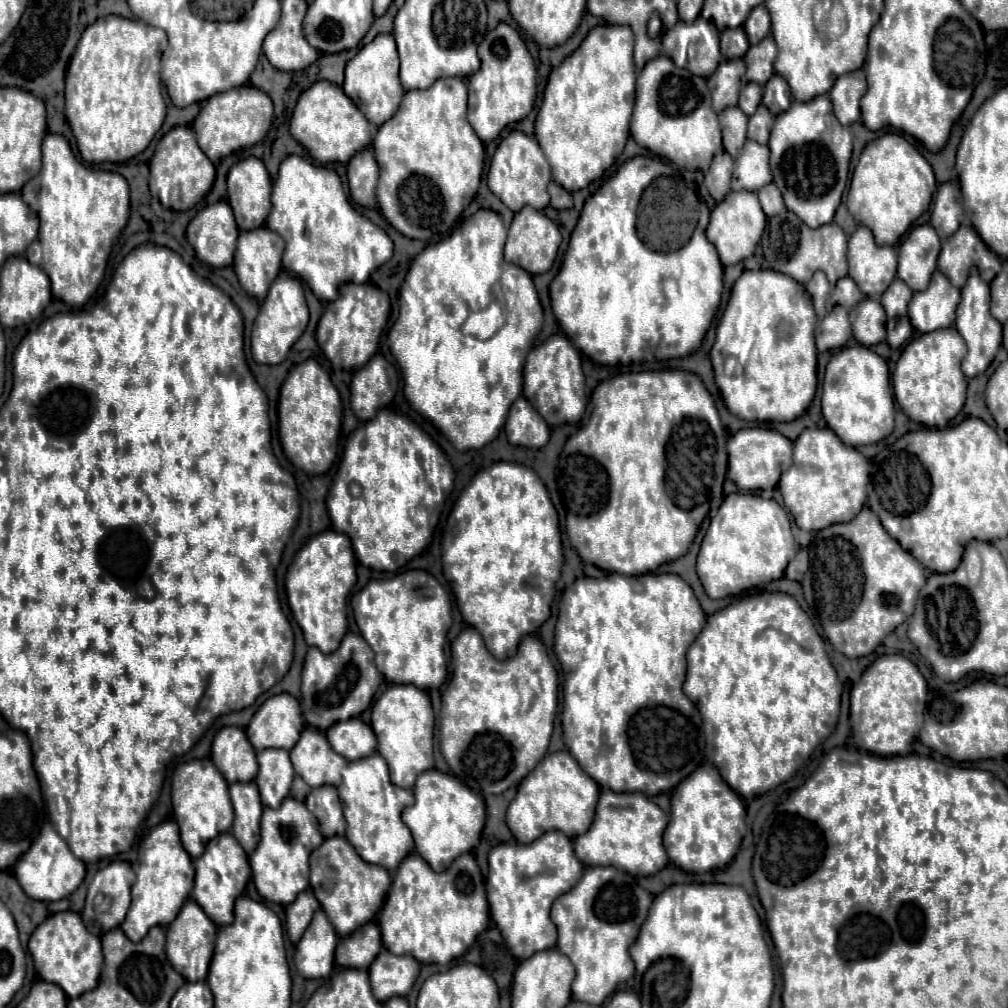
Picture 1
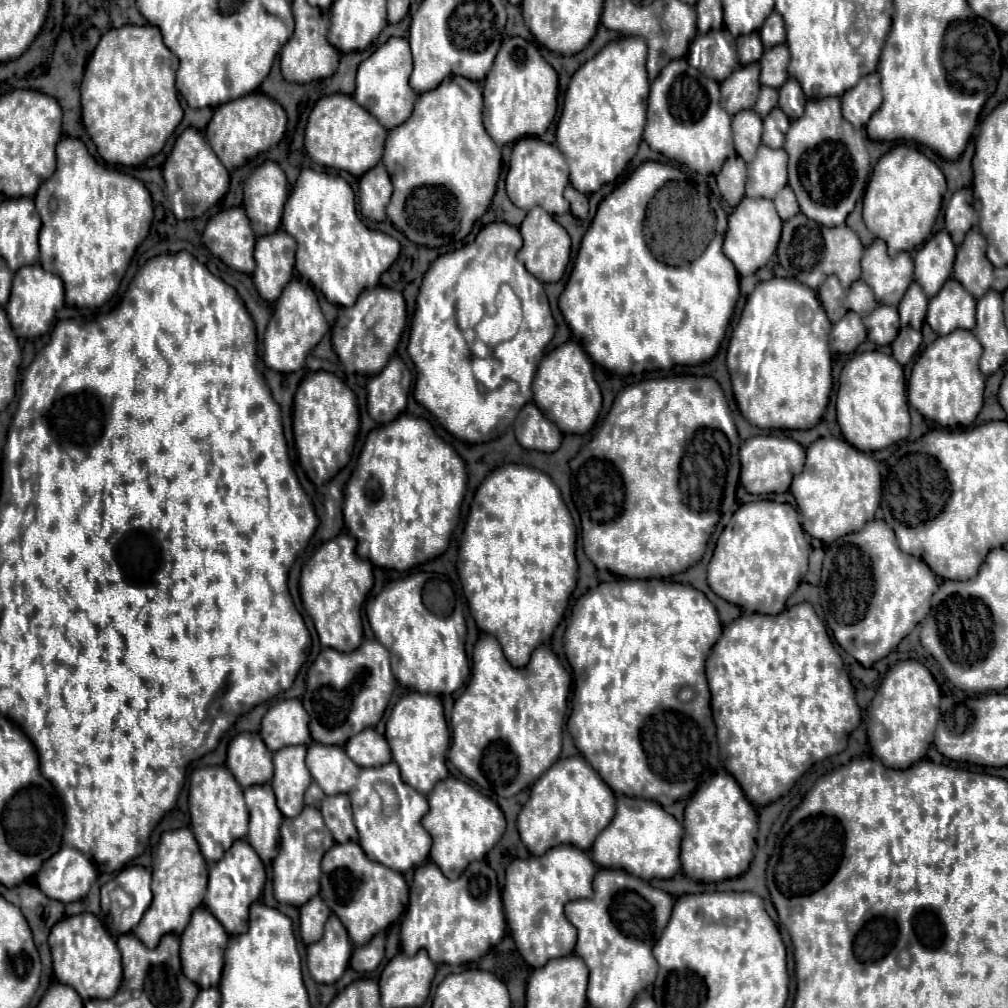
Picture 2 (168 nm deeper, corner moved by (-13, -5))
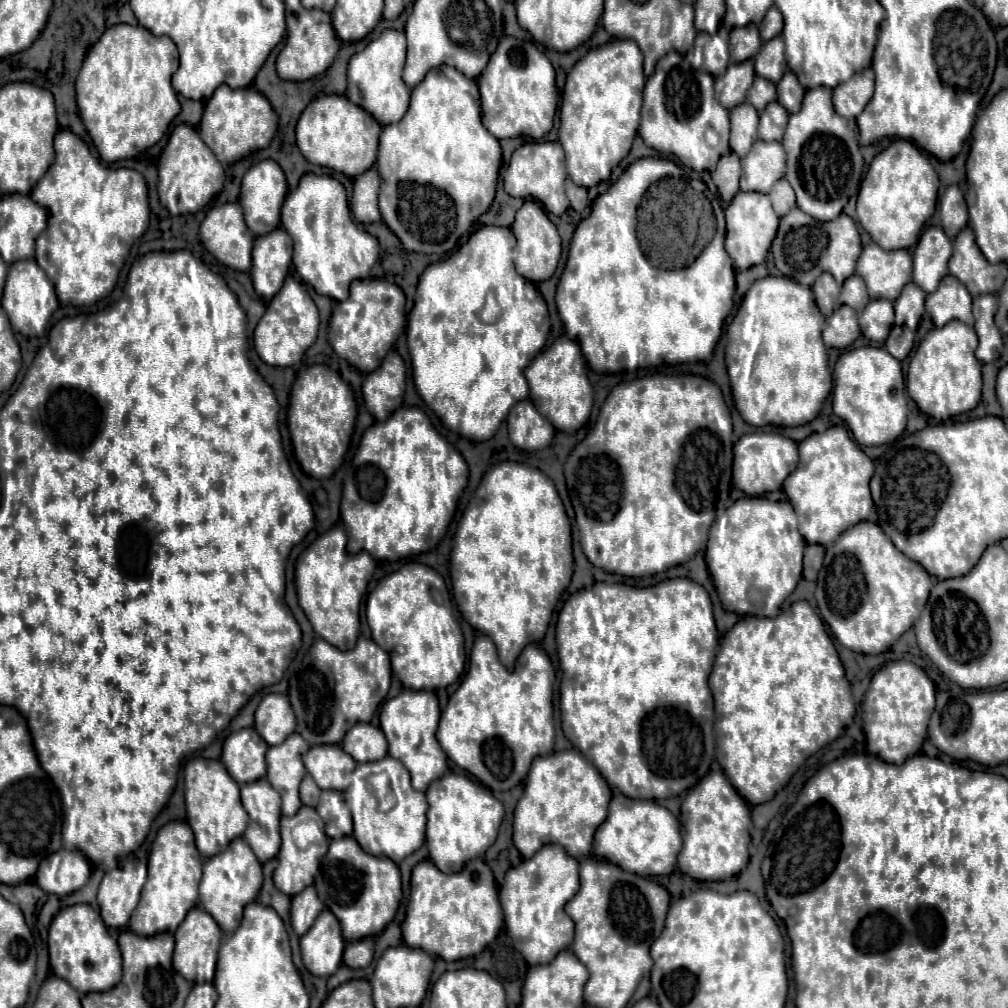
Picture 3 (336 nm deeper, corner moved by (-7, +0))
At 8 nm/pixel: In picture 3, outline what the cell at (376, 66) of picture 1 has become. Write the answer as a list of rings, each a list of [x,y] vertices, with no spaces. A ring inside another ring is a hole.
[[[384,30],[376,40],[372,40],[362,52],[354,54],[348,64],[348,90],[346,96],[356,106],[364,108],[376,120],[386,126],[400,122],[408,110],[410,88],[402,80],[402,70],[406,62],[406,36],[400,30]]]

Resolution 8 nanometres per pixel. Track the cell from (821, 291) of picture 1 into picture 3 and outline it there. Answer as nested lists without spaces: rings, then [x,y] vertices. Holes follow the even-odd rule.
[[[822,272],[818,276],[818,280],[814,282],[812,290],[814,290],[814,298],[816,298],[816,304],[818,304],[820,312],[824,316],[830,316],[834,312],[836,298],[840,294],[840,284],[836,284],[836,280],[832,278],[830,272]]]

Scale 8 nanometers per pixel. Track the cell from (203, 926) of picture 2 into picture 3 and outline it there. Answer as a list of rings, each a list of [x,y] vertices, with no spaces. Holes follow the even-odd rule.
[[[196,906],[188,912],[184,922],[176,930],[176,948],[174,948],[174,968],[180,972],[188,982],[212,982],[214,978],[214,966],[216,966],[216,954],[220,948],[220,926],[204,908]]]

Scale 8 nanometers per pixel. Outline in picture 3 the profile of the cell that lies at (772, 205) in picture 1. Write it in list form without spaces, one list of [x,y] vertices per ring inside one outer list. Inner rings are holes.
[[[780,178],[774,188],[770,190],[770,200],[772,200],[772,208],[778,216],[788,214],[794,206],[796,206],[796,196],[792,192],[792,186],[788,184],[788,180]]]

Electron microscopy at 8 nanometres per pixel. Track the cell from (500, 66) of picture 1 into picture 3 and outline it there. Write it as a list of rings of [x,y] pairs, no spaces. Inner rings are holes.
[[[504,36],[496,52],[490,56],[488,66],[480,74],[478,88],[482,124],[498,140],[516,136],[530,136],[538,140],[550,132],[558,108],[556,74],[550,60],[532,42]]]

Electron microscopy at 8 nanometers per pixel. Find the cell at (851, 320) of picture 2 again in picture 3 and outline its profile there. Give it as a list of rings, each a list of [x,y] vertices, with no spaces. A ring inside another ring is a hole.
[[[840,306],[828,316],[822,336],[828,348],[848,348],[860,336],[858,314],[848,306]]]

